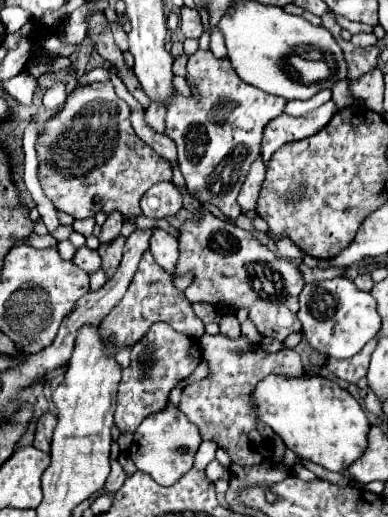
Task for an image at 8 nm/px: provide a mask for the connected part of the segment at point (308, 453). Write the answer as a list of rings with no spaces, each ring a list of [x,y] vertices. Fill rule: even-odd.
[[[304,372],[298,378],[270,374],[260,380],[252,392],[252,406],[258,420],[270,426],[296,456],[312,460],[326,470],[338,472],[358,460],[366,448],[368,420],[352,394],[334,380]]]

